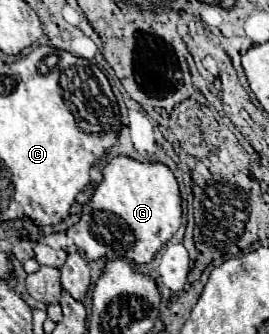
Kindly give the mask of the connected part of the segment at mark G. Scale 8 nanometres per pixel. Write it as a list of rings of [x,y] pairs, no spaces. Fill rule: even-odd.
[[[127,155],[113,157],[103,167],[103,181],[89,203],[83,205],[79,223],[65,231],[85,251],[87,259],[125,257],[149,263],[155,253],[177,233],[181,221],[181,195],[173,171],[165,163],[137,161]]]

